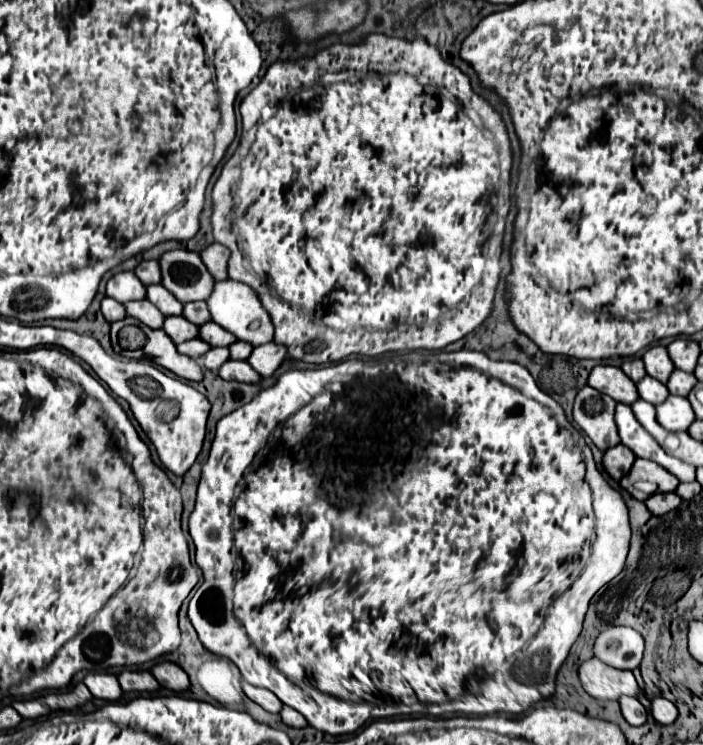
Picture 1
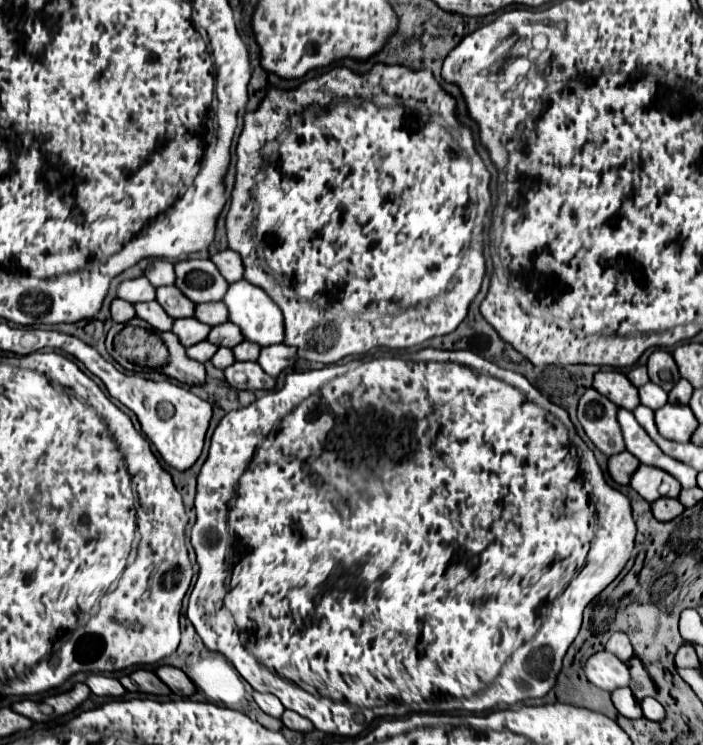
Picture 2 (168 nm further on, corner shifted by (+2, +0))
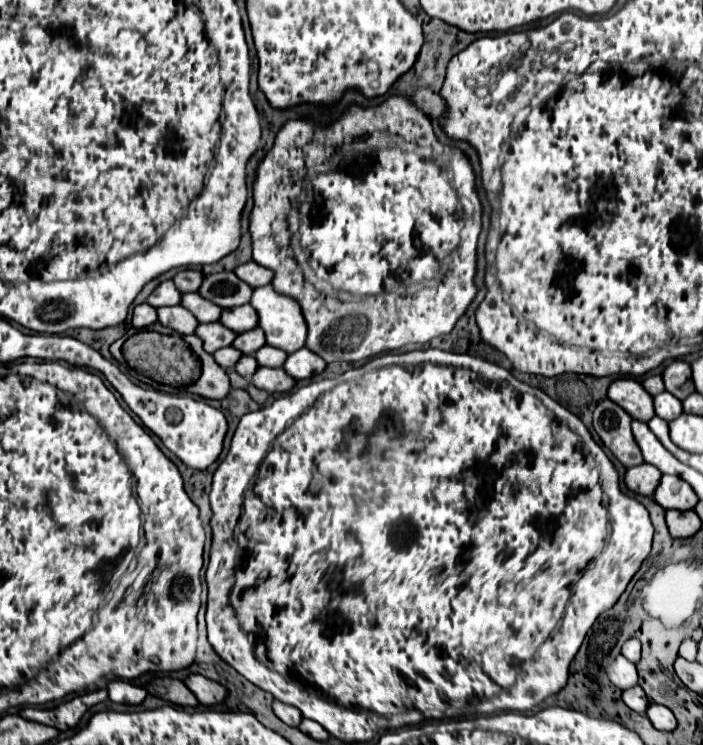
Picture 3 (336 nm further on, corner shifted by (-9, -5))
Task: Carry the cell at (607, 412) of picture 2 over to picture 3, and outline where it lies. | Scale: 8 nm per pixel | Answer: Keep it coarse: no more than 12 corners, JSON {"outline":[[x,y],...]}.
{"outline":[[612,400],[594,410],[602,444],[626,466],[642,464],[632,418]]}

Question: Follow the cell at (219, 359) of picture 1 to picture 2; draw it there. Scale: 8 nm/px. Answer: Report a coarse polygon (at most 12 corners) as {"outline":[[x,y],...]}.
{"outline":[[219,347],[211,363],[217,369],[227,369],[235,363],[233,351]]}

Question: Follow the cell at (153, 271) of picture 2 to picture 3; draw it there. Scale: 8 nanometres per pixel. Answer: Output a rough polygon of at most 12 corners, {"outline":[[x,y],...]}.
{"outline":[[182,270],[174,282],[182,292],[198,292],[204,274]]}

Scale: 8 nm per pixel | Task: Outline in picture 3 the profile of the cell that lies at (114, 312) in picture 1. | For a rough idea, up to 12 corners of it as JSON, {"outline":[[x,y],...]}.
{"outline":[[148,304],[134,308],[132,326],[146,328],[158,322],[156,308]]}

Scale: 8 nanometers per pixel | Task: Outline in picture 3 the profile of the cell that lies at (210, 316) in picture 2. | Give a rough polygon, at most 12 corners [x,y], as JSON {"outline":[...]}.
{"outline":[[250,304],[224,310],[220,322],[226,328],[248,332],[258,326]]}

